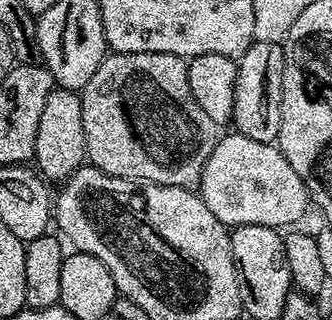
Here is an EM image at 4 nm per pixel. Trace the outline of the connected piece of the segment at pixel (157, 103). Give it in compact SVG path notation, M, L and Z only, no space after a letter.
M110 53L102 60L100 69L92 73L92 81L84 85L81 89L82 112L84 113L84 141L86 142L86 157L89 166L100 169L112 177L124 177L144 183L155 183L156 185L168 185L169 187L189 187L197 188L201 181L202 170L209 159L214 146L220 138L220 127L204 113L200 105L197 104L189 88L187 60L181 55L172 53Z

